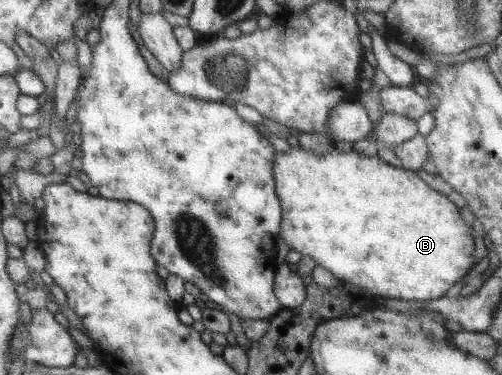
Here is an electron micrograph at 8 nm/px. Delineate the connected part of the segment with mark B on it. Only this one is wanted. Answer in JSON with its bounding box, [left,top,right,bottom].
[272,146,474,302]

